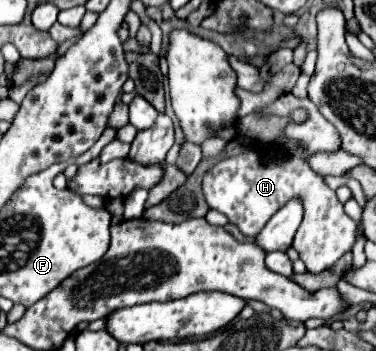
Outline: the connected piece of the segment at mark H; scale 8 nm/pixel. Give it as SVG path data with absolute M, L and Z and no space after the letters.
M246 152L228 160L218 162L202 180L202 190L208 206L228 216L232 224L240 228L246 236L258 236L266 222L276 210L280 210L290 198L300 198L304 202L304 220L294 236L294 248L300 252L308 272L320 274L352 250L356 242L358 226L344 212L334 190L330 190L322 176L316 174L304 160L296 156L276 158L274 162L260 162L260 152Z

